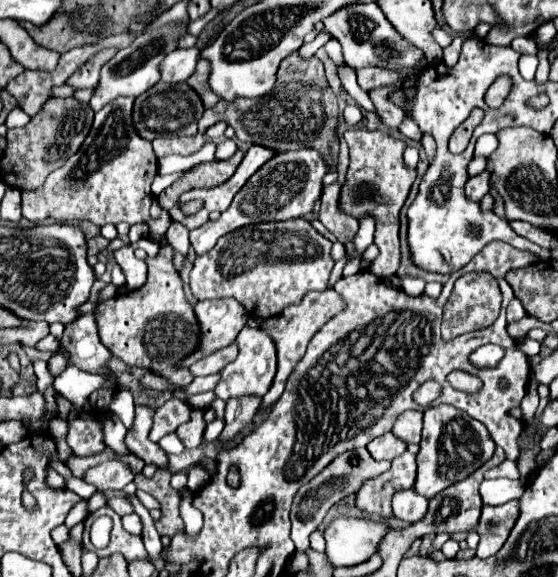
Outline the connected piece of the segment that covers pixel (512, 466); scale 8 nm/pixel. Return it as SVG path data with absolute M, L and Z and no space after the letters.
M505 459L501 465L489 469L485 473L485 479L497 479L497 477L507 477L507 479L519 479L519 469L517 469L517 461L509 461Z

